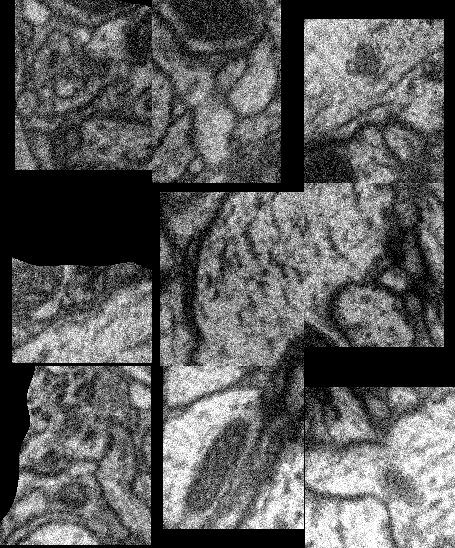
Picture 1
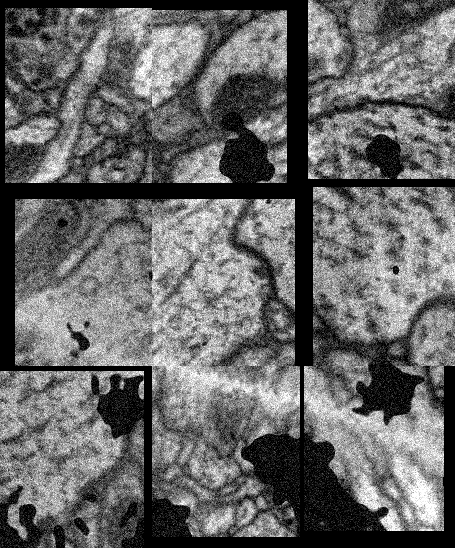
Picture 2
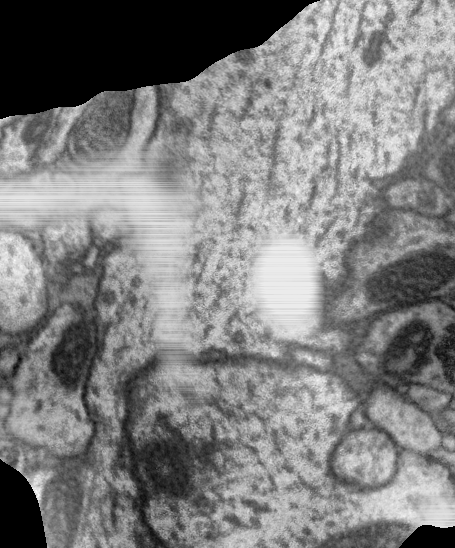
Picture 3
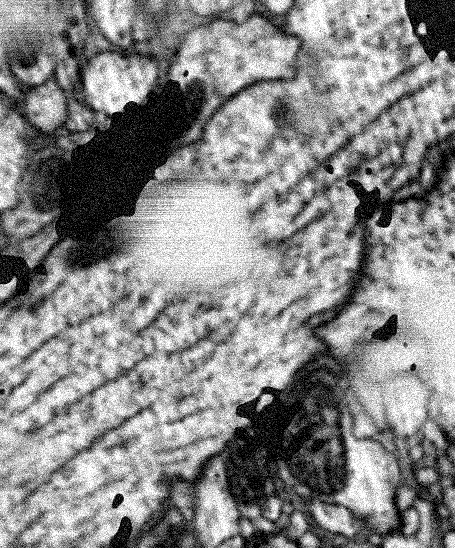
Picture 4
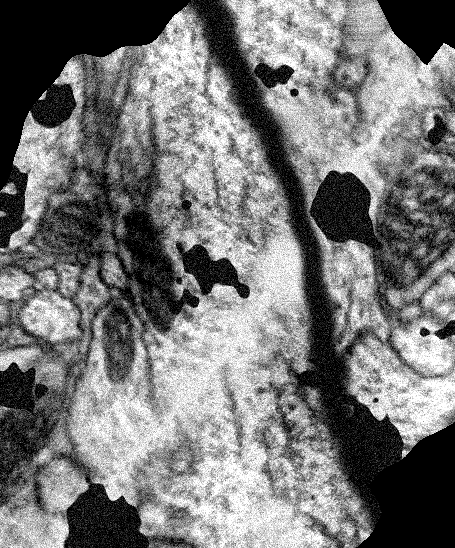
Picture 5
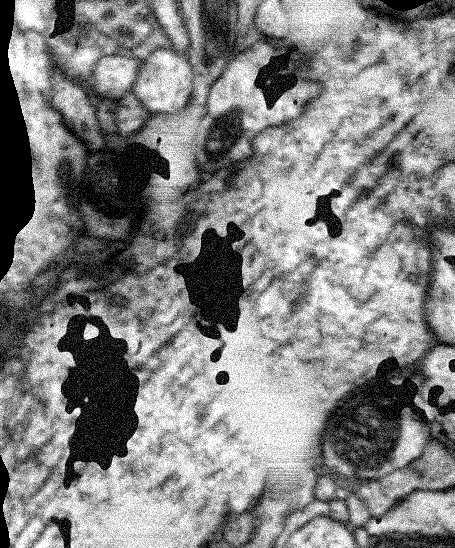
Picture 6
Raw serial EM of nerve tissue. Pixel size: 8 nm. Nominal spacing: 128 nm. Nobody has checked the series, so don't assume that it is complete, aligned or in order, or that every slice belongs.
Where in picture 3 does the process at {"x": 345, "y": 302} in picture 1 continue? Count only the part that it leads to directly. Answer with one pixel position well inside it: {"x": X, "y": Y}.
{"x": 366, "y": 457}

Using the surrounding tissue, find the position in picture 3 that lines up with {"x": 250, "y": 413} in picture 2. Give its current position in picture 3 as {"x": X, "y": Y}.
{"x": 420, "y": 296}

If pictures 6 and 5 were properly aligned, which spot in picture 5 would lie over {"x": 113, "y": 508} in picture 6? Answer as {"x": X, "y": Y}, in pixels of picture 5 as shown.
{"x": 238, "y": 14}

